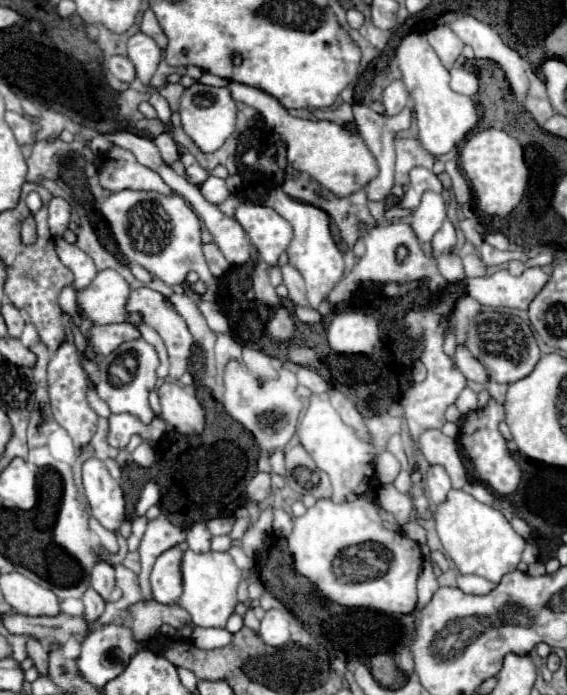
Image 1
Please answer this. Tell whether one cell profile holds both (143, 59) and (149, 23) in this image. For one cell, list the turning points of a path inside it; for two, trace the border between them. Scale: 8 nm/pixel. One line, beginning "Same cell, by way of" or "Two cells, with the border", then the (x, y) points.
Two cells, with the border (138, 30), (153, 38), (156, 44), (164, 50)

